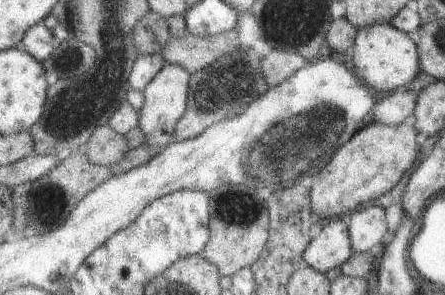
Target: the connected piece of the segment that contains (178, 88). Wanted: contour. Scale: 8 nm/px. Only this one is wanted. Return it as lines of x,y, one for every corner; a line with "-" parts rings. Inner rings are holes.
165,64
142,90
144,102
139,110
137,127
145,135
143,145
150,147
155,153
160,153
166,147
169,138
174,134
177,121
184,115
190,76
190,72
182,66

